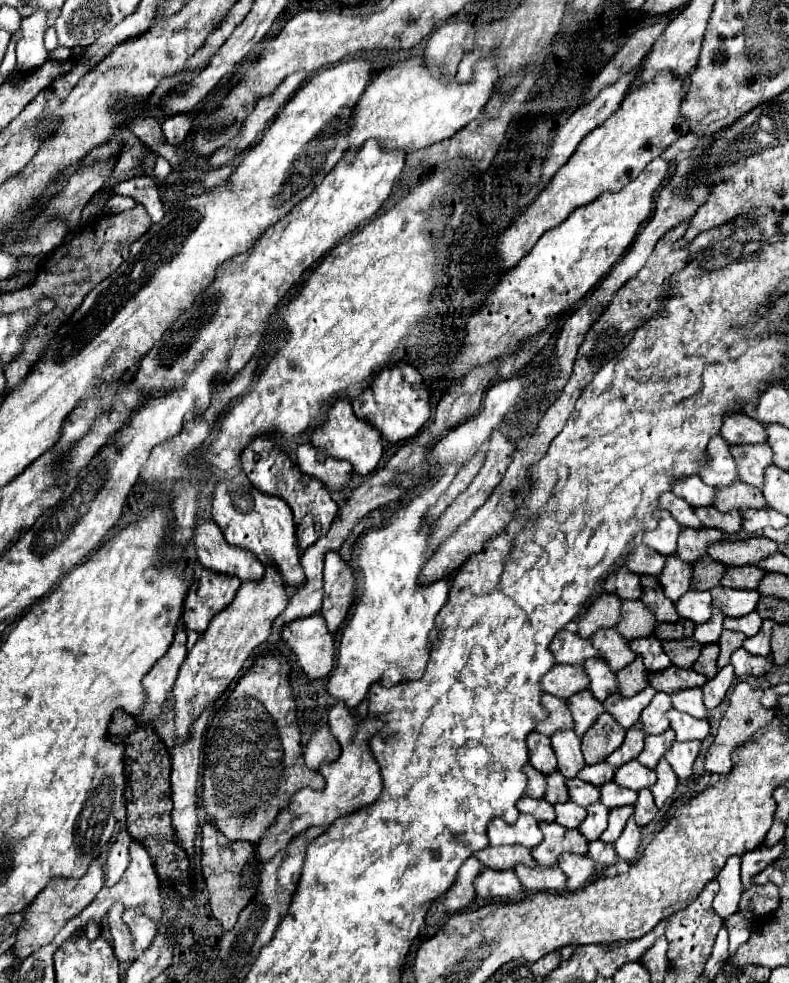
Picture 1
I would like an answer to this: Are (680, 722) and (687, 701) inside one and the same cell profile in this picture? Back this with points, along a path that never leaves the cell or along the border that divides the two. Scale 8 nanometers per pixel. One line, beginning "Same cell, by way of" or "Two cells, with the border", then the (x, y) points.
Two cells, with the border (673, 708), (677, 709), (677, 711), (688, 713), (693, 717), (698, 717), (701, 719), (709, 718)

